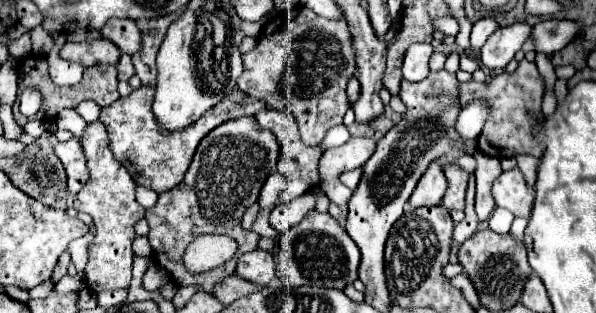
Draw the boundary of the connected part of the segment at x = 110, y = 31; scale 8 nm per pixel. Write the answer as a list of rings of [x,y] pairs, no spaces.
[[[108,20],[106,26],[100,30],[102,36],[110,42],[114,42],[120,52],[124,54],[136,54],[140,50],[140,30],[134,20]]]

